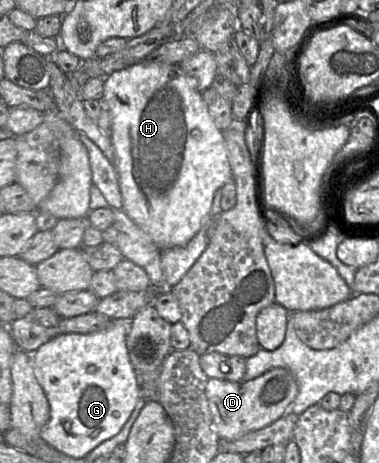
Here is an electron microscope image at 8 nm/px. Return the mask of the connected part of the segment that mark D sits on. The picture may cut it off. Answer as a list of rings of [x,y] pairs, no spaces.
[[[273,368],[247,382],[231,382],[209,378],[205,395],[212,416],[213,428],[221,440],[232,441],[246,433],[262,429],[282,416],[298,394],[298,383],[286,368]]]

